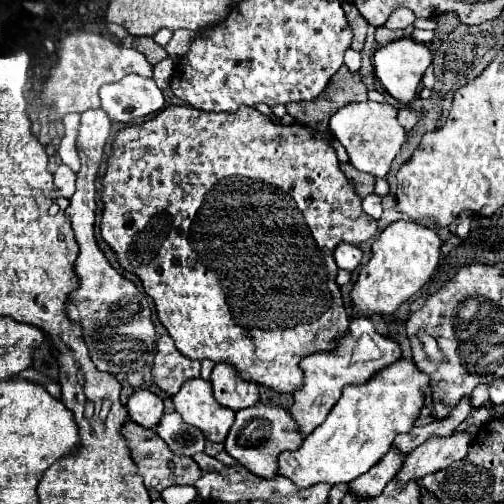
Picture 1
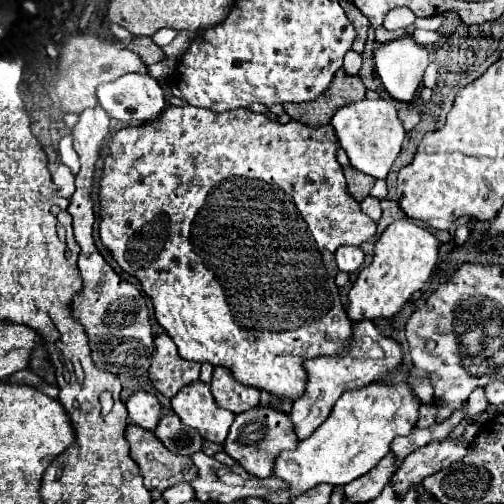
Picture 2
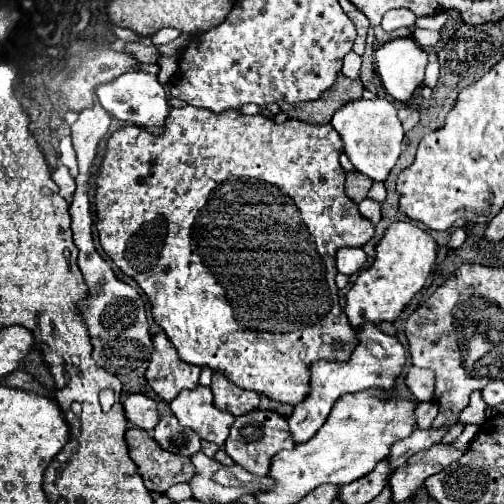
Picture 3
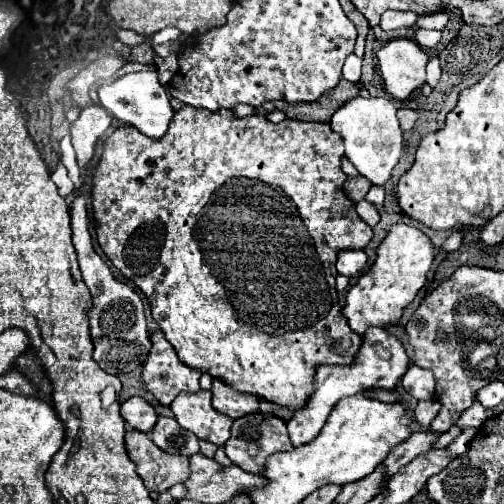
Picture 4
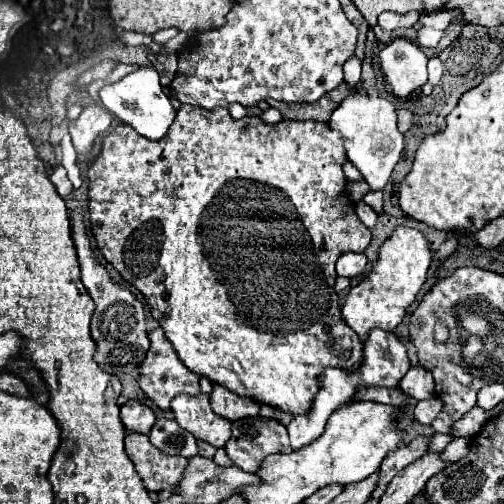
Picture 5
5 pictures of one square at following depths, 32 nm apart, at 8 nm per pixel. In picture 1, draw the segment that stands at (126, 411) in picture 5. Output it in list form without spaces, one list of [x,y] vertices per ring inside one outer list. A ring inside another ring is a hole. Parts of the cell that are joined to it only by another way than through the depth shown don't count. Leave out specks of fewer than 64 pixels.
[[[136,390],[128,400],[128,414],[144,428],[156,428],[164,414],[164,400],[150,390]]]

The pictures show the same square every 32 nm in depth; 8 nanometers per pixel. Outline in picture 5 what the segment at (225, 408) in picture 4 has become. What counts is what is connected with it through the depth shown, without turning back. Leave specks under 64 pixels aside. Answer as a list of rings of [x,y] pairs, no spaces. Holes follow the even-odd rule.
[[[214,384],[210,402],[212,402],[212,408],[216,414],[220,414],[232,422],[240,420],[240,418],[248,418],[248,416],[258,416],[258,412],[260,412],[260,406],[256,400],[236,396],[236,394],[228,392],[228,388],[224,388],[222,384]]]

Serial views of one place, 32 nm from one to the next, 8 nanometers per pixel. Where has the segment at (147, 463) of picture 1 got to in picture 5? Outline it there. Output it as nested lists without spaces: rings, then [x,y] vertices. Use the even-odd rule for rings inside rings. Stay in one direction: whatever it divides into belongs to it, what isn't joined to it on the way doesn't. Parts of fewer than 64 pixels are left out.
[[[126,434],[126,454],[134,462],[144,486],[152,492],[176,486],[186,472],[188,460],[184,456],[166,456],[160,452],[146,434]]]

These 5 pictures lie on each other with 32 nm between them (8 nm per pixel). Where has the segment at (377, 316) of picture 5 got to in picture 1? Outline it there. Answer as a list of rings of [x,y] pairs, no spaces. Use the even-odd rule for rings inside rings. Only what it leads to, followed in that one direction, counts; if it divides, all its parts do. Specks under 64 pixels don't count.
[[[410,220],[392,222],[372,242],[372,258],[368,260],[366,268],[360,270],[360,276],[352,288],[350,296],[356,306],[354,312],[360,316],[392,314],[402,302],[416,294],[434,274],[440,260],[440,246],[442,238],[436,230]]]

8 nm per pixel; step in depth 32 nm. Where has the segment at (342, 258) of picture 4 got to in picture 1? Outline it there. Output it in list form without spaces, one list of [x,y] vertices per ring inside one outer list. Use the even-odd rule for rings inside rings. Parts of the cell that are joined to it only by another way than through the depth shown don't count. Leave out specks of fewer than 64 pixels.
[[[338,244],[334,250],[334,258],[336,258],[338,268],[354,270],[362,260],[362,250],[354,244]]]

